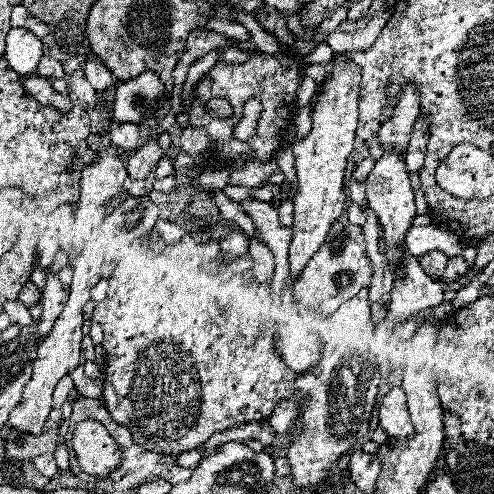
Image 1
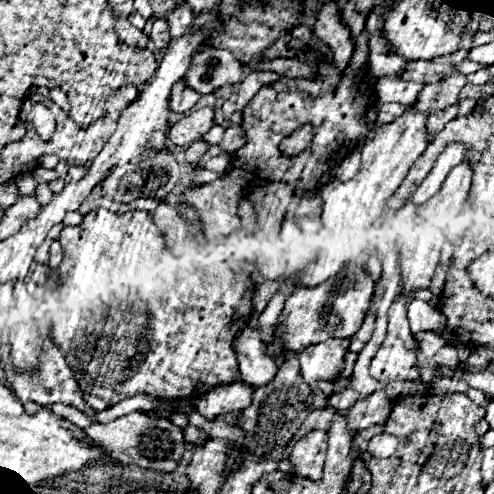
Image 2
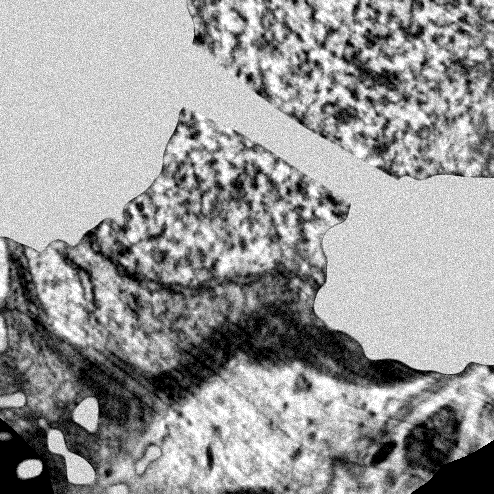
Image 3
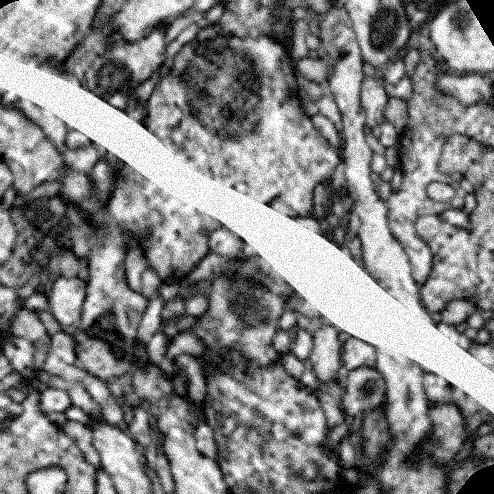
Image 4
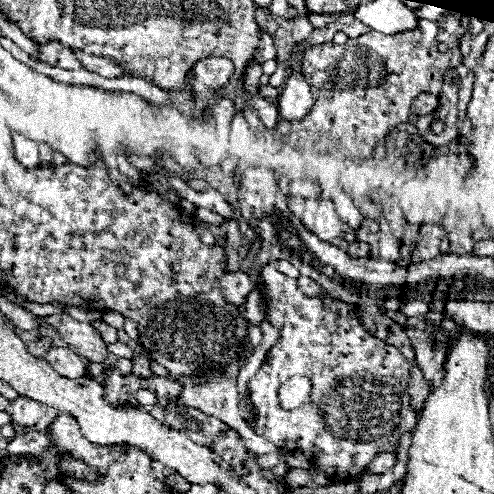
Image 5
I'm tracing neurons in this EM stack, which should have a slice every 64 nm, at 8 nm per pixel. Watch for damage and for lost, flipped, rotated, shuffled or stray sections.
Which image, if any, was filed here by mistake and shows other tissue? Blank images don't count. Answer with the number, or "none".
3

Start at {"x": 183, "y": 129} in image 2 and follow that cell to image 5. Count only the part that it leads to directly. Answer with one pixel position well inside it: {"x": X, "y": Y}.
{"x": 82, "y": 336}

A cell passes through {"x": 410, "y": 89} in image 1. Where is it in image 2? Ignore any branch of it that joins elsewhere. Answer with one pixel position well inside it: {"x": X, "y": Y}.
{"x": 454, "y": 193}

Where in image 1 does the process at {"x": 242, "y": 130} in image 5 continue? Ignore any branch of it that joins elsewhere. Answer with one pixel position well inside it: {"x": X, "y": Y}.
{"x": 420, "y": 240}

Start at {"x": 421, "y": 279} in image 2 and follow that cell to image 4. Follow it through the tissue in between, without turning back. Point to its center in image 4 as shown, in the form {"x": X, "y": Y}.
{"x": 123, "y": 464}

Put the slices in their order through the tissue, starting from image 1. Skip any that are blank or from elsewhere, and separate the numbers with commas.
1, 2, 4, 5

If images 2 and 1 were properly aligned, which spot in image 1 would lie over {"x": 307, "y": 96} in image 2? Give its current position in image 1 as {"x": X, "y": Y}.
{"x": 237, "y": 75}

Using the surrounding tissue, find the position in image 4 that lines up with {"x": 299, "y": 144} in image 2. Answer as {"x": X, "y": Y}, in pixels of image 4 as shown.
{"x": 253, "y": 416}

